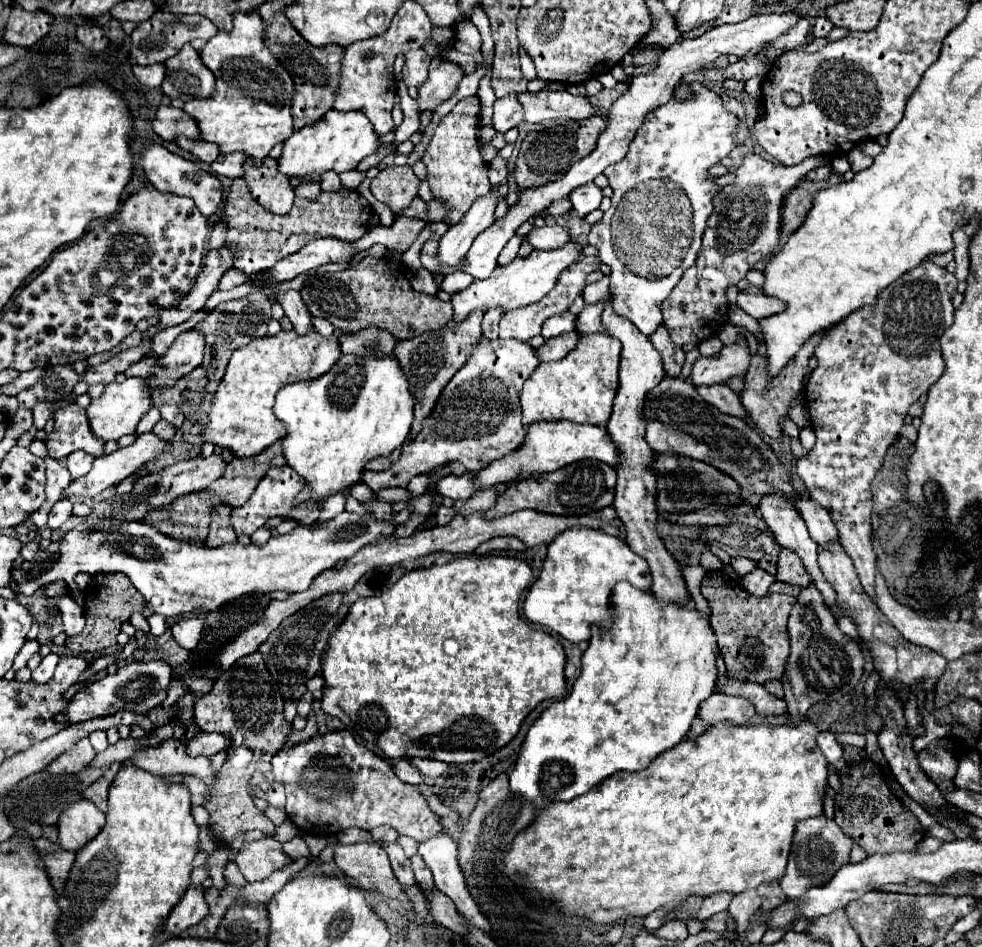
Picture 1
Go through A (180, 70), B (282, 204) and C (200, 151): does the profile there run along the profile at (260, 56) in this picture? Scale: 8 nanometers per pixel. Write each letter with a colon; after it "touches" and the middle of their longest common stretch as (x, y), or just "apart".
A: touches (214, 77)
B: touches (256, 159)
C: touches (212, 142)

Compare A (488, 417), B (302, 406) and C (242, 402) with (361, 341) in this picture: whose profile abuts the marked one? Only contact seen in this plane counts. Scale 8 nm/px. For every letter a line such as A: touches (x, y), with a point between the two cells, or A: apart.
A: apart
B: touches (367, 355)
C: touches (338, 344)

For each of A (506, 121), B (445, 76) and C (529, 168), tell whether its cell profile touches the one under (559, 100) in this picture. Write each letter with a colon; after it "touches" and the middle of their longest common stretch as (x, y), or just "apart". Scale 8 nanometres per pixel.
A: touches (521, 106)
B: apart
C: touches (567, 119)

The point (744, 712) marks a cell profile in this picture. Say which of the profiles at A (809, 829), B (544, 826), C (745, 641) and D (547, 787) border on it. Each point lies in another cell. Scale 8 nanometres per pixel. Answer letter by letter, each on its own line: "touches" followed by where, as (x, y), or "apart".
A: apart
B: touches (730, 721)
C: apart
D: touches (703, 701)

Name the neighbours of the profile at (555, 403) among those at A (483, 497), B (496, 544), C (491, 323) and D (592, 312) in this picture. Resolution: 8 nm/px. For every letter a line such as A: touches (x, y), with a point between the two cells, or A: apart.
A: apart
B: apart
C: apart
D: touches (590, 332)

